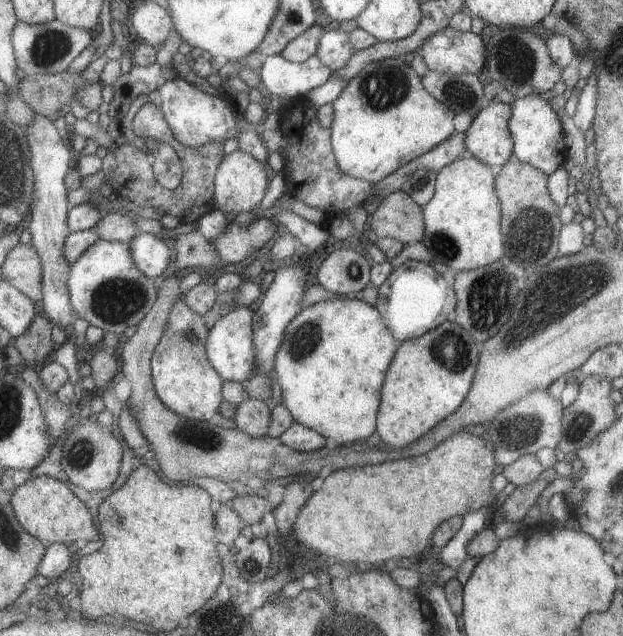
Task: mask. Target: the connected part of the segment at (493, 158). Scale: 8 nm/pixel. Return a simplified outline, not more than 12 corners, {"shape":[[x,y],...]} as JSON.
{"shape":[[492,100],[464,132],[475,159],[502,166],[513,152],[511,108]]}

